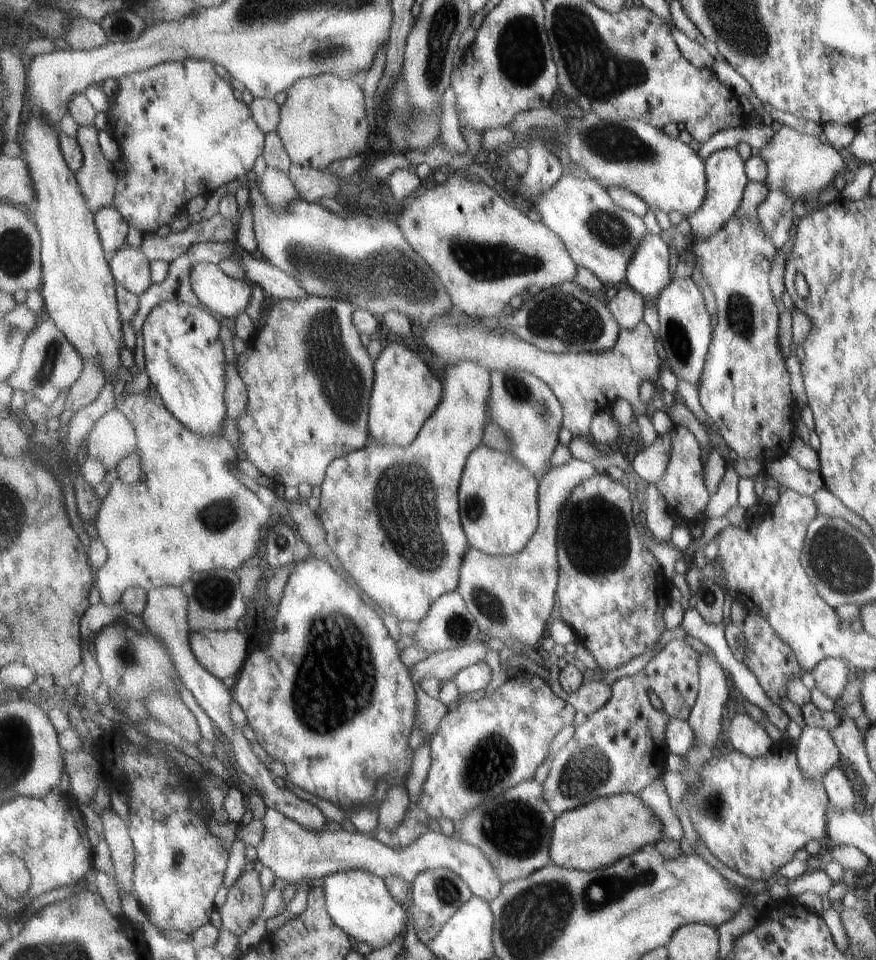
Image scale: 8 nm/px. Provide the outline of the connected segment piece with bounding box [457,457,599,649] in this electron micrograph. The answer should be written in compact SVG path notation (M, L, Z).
M573 457L567 464L552 467L540 479L538 503L540 508L540 527L529 541L525 550L519 554L491 556L481 549L469 547L464 556L464 564L460 568L460 586L458 593L465 600L471 614L480 626L480 630L487 637L494 638L497 644L509 644L509 639L521 643L526 648L533 648L541 643L543 634L547 630L547 622L555 608L555 598L558 596L560 583L560 564L558 561L558 530L564 506L567 504L573 491L584 482L592 479L599 472L590 462Z

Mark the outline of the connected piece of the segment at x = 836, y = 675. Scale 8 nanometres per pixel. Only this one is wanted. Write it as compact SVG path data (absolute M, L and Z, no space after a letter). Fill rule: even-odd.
M827 657L820 660L811 670L814 686L832 701L837 700L848 685L849 666L841 659Z

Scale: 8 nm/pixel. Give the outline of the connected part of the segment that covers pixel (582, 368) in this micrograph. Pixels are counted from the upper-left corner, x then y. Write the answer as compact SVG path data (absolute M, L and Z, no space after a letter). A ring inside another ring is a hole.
M454 309L441 316L436 316L432 321L421 323L422 339L432 354L451 365L461 361L471 361L489 369L490 372L519 369L540 377L553 389L553 392L561 401L561 406L564 408L564 426L573 436L589 436L589 434L592 434L592 420L595 413L611 408L617 400L625 399L630 404L636 418L643 413L650 414L652 411L650 404L641 402L639 388L641 388L643 380L649 382L659 380L663 364L661 364L659 354L657 354L657 340L653 336L651 328L643 322L633 330L627 330L620 326L620 337L612 349L597 352L548 353L541 350L537 345L527 342L505 325L489 328L479 317L469 317L466 321L458 322L457 316L463 319L464 313L461 310Z

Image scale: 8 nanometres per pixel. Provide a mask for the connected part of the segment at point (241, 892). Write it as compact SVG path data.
M250 866L228 889L226 901L219 910L221 926L237 937L249 932L249 928L263 914L265 894L261 888L259 873Z

